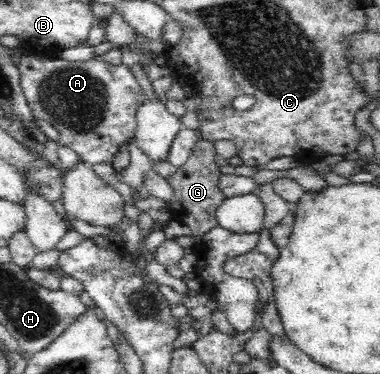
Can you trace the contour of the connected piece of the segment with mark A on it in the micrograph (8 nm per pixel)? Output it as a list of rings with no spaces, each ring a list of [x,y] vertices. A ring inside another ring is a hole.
[[[27,53],[22,56],[17,66],[21,72],[21,89],[32,110],[39,120],[45,120],[59,132],[59,144],[75,151],[79,159],[87,166],[112,163],[112,159],[119,147],[127,140],[134,138],[136,133],[137,110],[145,102],[145,94],[137,83],[131,67],[107,65],[101,56],[94,56],[89,61],[68,62],[62,60],[55,53],[39,57],[36,53]]]

